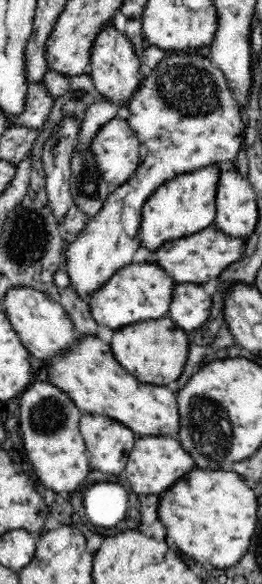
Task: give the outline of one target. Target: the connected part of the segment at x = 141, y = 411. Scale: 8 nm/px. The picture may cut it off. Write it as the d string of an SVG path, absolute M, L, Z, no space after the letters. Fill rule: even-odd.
M82 335L65 352L53 357L47 367L47 381L61 389L84 413L106 415L130 427L137 438L145 435L173 436L179 430L180 416L176 393L139 382L119 362L111 348L97 336Z

